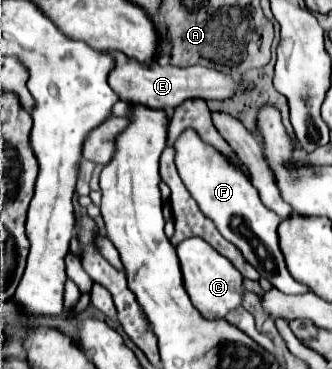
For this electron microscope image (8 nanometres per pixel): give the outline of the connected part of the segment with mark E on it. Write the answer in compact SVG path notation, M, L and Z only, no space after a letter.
M106 52L114 58L114 68L108 74L110 88L120 96L120 100L130 100L136 104L144 104L148 108L162 108L166 112L172 112L178 104L182 104L188 98L204 98L204 100L226 100L232 98L238 92L238 82L230 74L222 74L212 68L204 66L188 66L188 68L176 68L176 66L162 66L156 62L138 62L122 52Z

